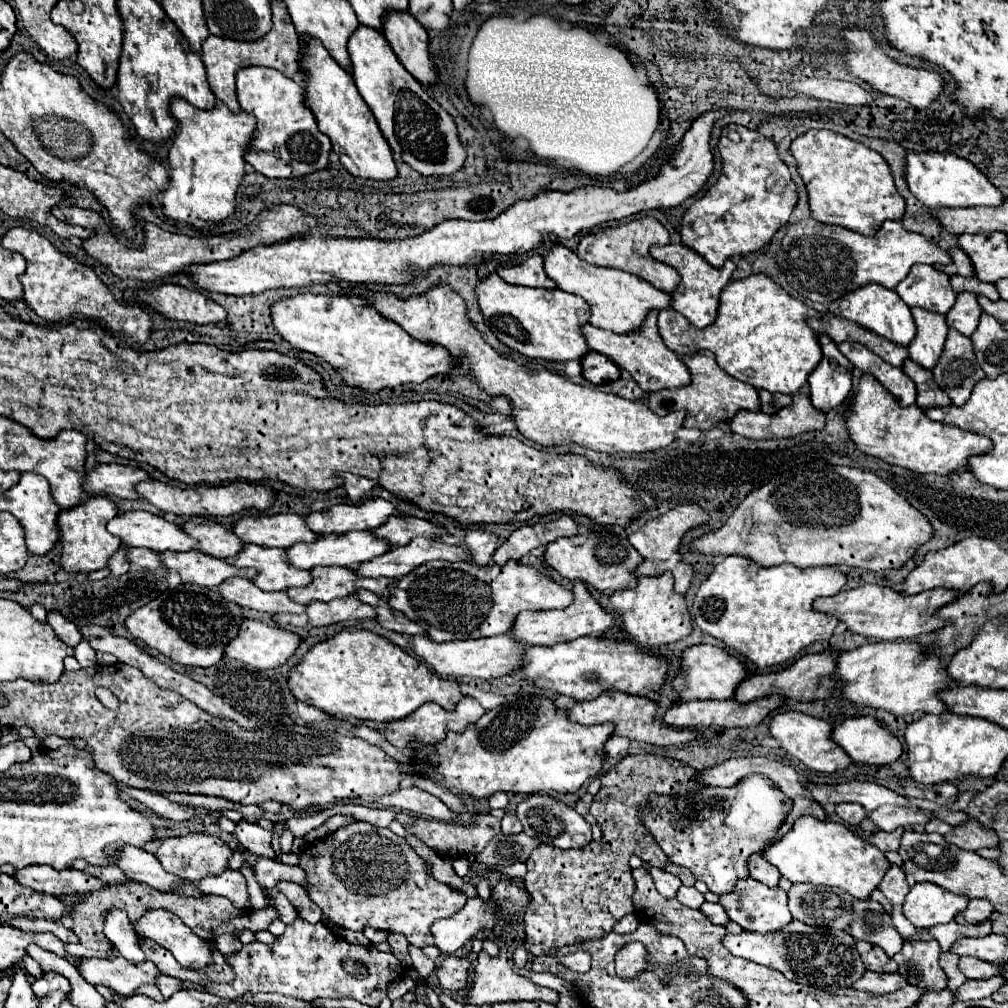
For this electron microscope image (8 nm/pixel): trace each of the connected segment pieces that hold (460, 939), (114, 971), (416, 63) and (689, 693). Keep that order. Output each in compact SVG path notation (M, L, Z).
M502 880L494 892L492 898L488 902L484 902L482 898L470 898L466 902L466 906L456 912L456 916L448 916L444 920L436 920L436 924L432 924L432 936L434 936L434 946L442 952L442 954L454 954L458 948L462 948L466 942L470 942L478 930L482 928L494 928L496 922L500 922L500 918L510 918L512 914L524 914L528 908L528 892L524 892L524 886L518 880Z
M122 956L116 958L80 958L78 962L80 976L92 986L108 986L110 990L130 996L140 988L140 984L154 984L156 976L160 974L154 964L148 960L142 964L124 960Z
M392 12L384 20L384 36L398 60L420 84L434 82L436 72L428 54L428 34L410 12Z
M698 644L698 646L690 646L688 650L684 650L682 654L682 670L674 680L674 690L680 694L680 700L688 702L688 700L718 700L718 698L732 698L734 690L738 688L738 684L748 676L746 666L732 654L728 654L726 650L718 648L718 646L710 646L710 644Z

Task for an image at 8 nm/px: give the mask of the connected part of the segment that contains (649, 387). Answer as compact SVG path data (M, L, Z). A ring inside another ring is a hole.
M658 310L648 312L642 328L638 328L636 332L628 332L628 334L612 334L608 330L600 330L600 328L594 328L590 324L586 324L586 328L582 328L582 334L584 334L590 350L596 350L596 352L612 358L614 364L628 370L630 376L636 380L636 384L644 392L656 392L656 390L664 390L664 388L686 386L690 382L690 372L680 362L680 358L664 346L662 336L658 334L656 318L658 318Z

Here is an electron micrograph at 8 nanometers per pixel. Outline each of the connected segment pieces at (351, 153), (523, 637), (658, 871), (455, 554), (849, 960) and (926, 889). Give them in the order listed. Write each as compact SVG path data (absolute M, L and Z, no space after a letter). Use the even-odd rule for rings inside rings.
M308 40L308 52L298 58L298 64L308 72L308 80L304 80L304 104L316 116L320 132L330 136L332 150L340 156L344 168L360 178L392 180L392 176L396 176L392 150L384 140L372 110L362 100L352 74L346 68L340 68L318 40Z
M576 582L574 584L574 604L568 606L566 610L544 610L544 612L522 612L516 622L514 628L510 630L512 636L516 636L518 642L526 644L526 646L534 646L534 644L542 644L542 646L554 646L558 642L570 642L574 638L580 636L600 636L604 634L608 628L612 628L616 622L616 616L608 610L604 610L588 592L588 588L584 586L584 582Z
M650 868L650 874L654 878L654 886L656 890L664 896L664 898L674 898L676 896L676 890L680 888L680 878L676 878L674 874L668 874L666 870L662 868Z
M416 538L406 546L394 546L384 556L378 556L370 562L364 562L358 566L358 576L386 576L386 578L402 578L414 568L418 568L424 562L430 560L448 560L448 562L460 562L460 560L472 560L472 552L464 546L450 546L442 540L428 540L428 538Z
M792 920L790 924L772 934L726 934L724 946L734 956L780 970L788 980L796 980L798 984L808 984L824 990L850 988L866 972L860 954L856 952L856 940L848 932L832 932L832 928L816 928L798 920Z
M932 882L914 884L904 902L904 916L916 928L930 928L936 924L948 924L956 914L964 912L968 898L956 896Z

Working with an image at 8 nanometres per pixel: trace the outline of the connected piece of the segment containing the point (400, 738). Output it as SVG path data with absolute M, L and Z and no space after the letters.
M464 696L464 698L458 702L458 706L456 706L454 712L444 710L444 708L440 708L438 704L422 704L416 712L408 714L404 720L386 722L386 724L382 726L382 732L386 734L386 740L388 740L390 744L394 744L396 748L406 748L406 746L412 744L412 740L420 740L422 744L430 744L430 742L434 744L436 740L442 740L448 730L454 730L454 732L466 730L466 726L472 724L472 722L476 722L484 712L486 712L486 710L482 710L482 706L478 704L478 700L472 698L472 696Z

